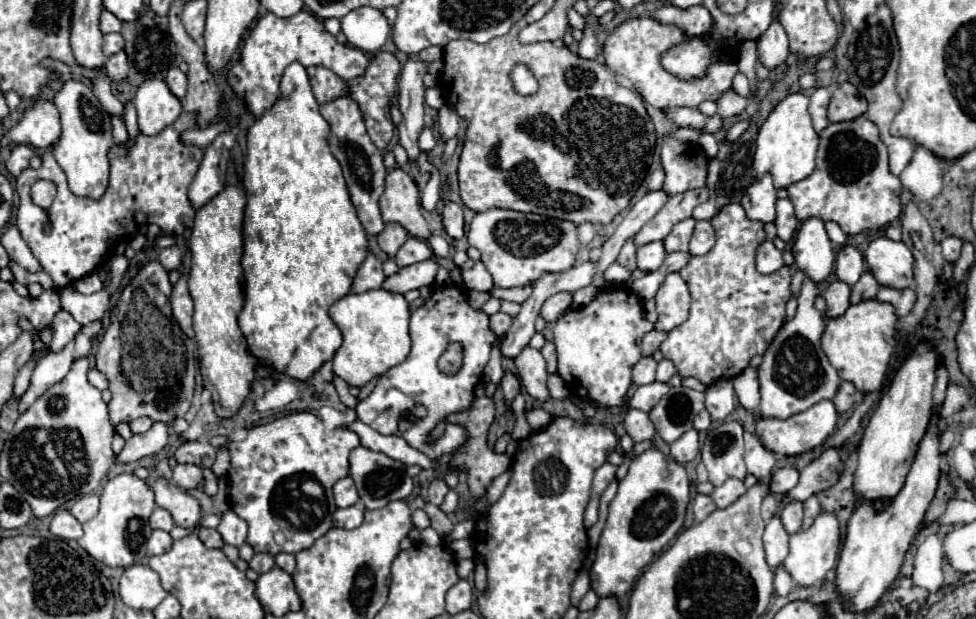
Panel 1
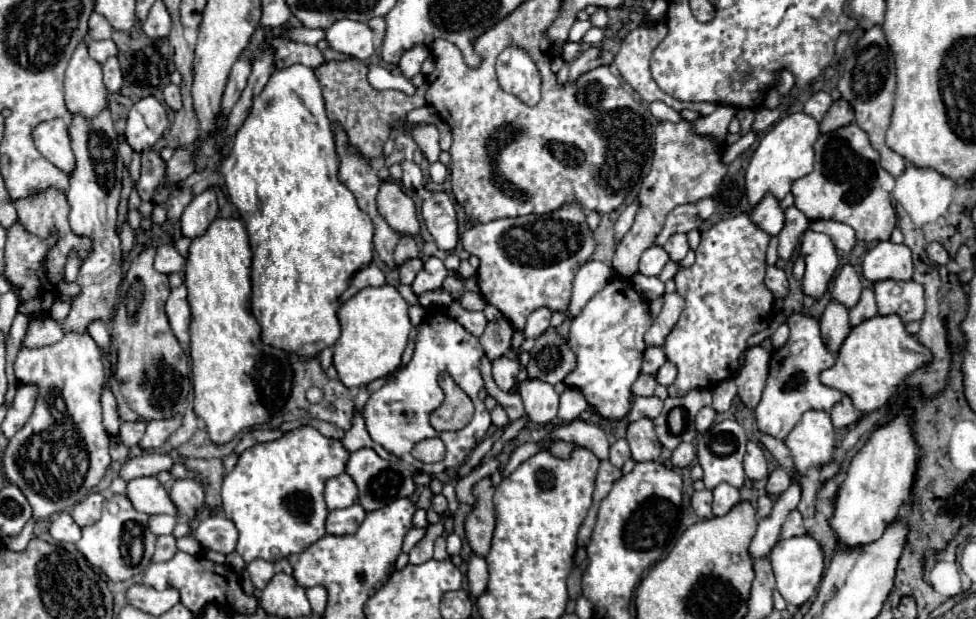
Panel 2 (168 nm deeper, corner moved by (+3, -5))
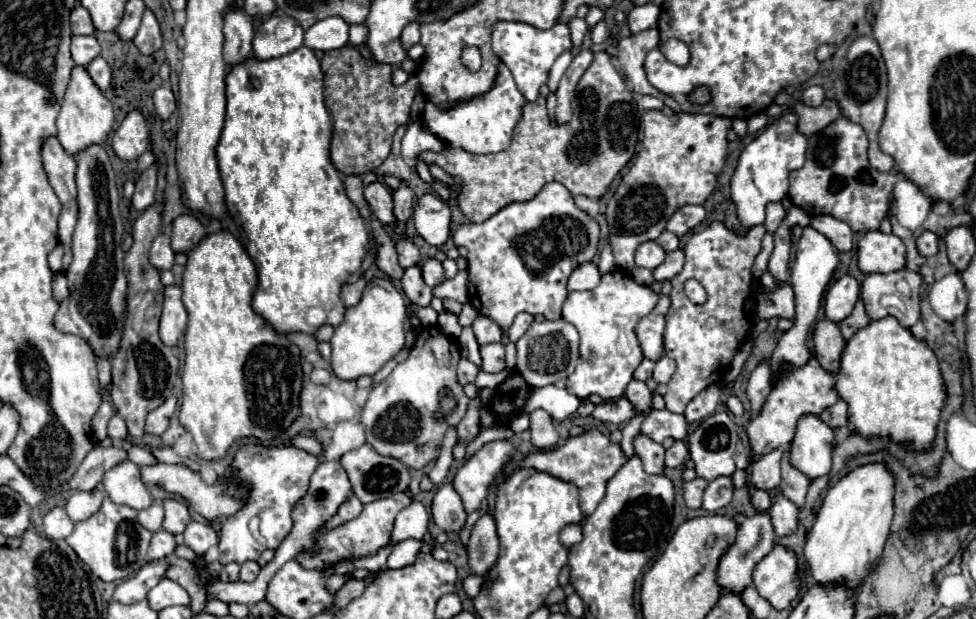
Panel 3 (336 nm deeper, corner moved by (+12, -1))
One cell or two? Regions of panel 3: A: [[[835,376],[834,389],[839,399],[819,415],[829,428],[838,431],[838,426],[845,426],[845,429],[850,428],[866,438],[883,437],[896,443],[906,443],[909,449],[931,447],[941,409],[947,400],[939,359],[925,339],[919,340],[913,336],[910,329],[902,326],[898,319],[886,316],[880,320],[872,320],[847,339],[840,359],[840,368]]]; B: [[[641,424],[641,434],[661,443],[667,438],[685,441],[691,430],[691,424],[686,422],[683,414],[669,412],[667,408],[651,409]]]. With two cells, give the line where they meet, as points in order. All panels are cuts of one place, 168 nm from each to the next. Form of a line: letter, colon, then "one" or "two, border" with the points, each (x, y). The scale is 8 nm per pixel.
A: two, border (839, 399), (842, 399), (847, 405), (848, 427)
B: one

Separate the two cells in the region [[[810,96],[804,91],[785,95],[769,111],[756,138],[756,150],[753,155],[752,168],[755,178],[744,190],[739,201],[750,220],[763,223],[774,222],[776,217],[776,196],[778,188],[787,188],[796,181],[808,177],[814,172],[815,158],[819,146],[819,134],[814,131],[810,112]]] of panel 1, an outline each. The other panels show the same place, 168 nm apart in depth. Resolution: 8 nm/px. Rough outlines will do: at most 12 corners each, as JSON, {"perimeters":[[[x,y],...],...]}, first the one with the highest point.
{"perimeters":[[[785,95],[756,138],[755,178],[787,188],[814,172],[810,96]],[[769,174],[754,178],[739,201],[748,219],[774,222],[776,190]]]}

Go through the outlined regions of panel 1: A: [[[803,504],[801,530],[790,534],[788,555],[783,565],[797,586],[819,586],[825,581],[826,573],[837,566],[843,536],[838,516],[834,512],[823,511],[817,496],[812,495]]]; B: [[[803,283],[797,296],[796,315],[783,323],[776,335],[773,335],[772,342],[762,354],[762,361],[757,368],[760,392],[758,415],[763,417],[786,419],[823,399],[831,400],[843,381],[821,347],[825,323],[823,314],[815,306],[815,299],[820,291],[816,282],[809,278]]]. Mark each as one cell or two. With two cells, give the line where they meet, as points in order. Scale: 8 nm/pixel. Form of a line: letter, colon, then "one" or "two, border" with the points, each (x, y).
A: two, border (822, 510), (813, 519), (809, 527), (801, 530)
B: one

